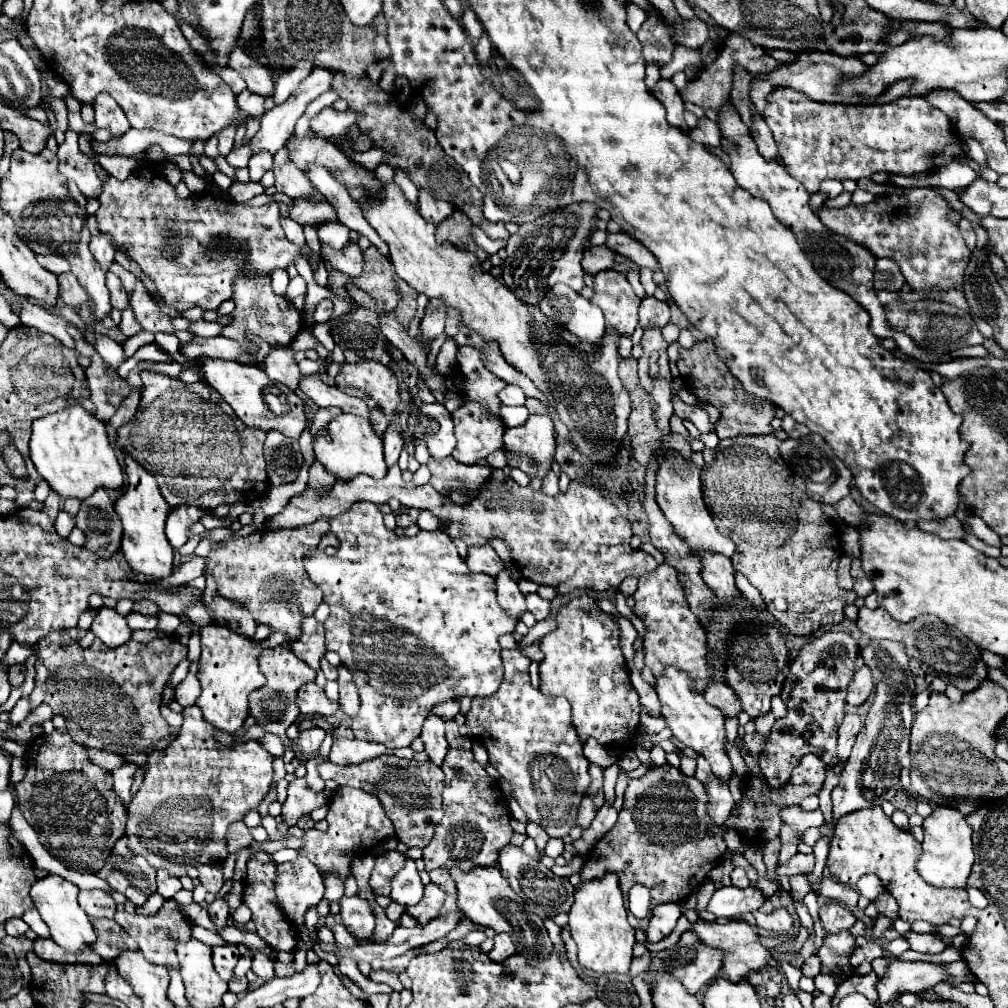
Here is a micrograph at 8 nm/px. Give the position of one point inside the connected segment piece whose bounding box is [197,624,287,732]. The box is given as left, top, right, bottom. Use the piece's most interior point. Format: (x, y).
(229, 666)

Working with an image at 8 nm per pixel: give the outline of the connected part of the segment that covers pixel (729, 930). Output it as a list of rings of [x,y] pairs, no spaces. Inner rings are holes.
[[[697,920],[691,926],[691,930],[699,936],[699,940],[703,944],[719,948],[719,950],[725,952],[723,972],[727,974],[727,978],[731,982],[747,978],[749,972],[753,972],[753,970],[757,972],[757,970],[761,970],[769,964],[771,950],[761,944],[761,936],[757,932],[753,932],[753,928],[747,922],[703,922],[703,920]]]

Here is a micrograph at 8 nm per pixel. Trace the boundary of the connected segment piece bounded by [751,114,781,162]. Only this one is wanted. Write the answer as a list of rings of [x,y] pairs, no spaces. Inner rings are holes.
[[[755,114],[755,118],[753,118],[751,136],[753,136],[755,144],[757,144],[759,154],[761,154],[767,162],[781,162],[779,150],[777,150],[777,142],[775,142],[769,126],[765,124],[765,120],[763,120],[761,116],[757,116],[757,114]]]

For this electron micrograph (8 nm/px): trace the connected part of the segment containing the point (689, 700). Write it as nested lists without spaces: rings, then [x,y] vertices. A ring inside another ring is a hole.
[[[669,666],[669,670],[665,670],[665,674],[655,678],[653,690],[659,696],[661,716],[665,718],[667,726],[673,730],[673,736],[679,738],[685,746],[693,748],[697,754],[703,754],[707,758],[707,762],[711,764],[715,776],[729,780],[729,776],[733,774],[733,768],[731,768],[729,756],[723,748],[723,740],[725,740],[723,718],[725,716],[715,706],[709,706],[703,700],[703,694],[693,688],[691,674],[685,674],[685,670],[677,670],[675,666]]]

